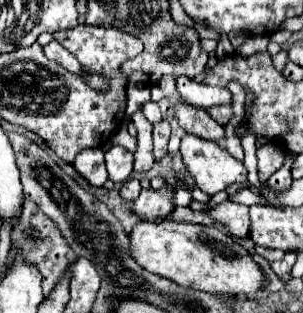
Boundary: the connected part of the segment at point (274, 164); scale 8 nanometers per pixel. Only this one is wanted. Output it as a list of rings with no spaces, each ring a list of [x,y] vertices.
[[[269,143],[267,147],[259,149],[257,155],[259,155],[259,179],[267,181],[271,177],[271,173],[275,173],[283,165],[283,151],[279,145]]]

